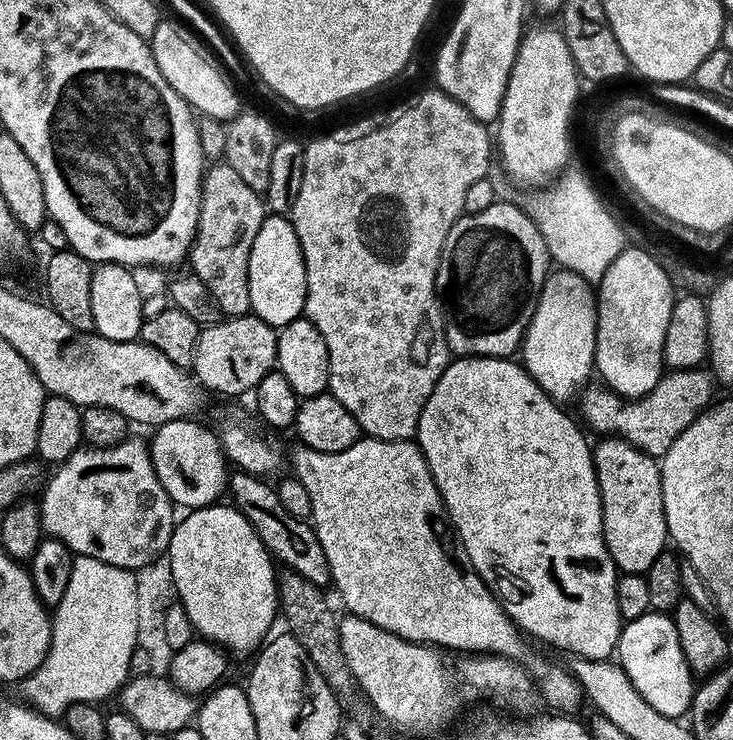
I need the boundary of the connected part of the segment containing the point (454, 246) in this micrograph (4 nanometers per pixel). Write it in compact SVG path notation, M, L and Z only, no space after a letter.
M497 202L478 214L461 215L446 234L436 265L436 286L439 295L444 295L444 337L448 339L449 353L456 358L511 357L512 351L523 345L524 333L536 313L540 289L550 275L548 264L546 242L523 207Z

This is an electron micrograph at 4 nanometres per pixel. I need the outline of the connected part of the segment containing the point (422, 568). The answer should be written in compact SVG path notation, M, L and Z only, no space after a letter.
M361 438L341 452L319 452L296 446L292 452L292 468L296 471L293 472L295 479L300 480L312 495L310 524L316 529L316 537L328 559L331 583L336 583L351 615L410 641L439 646L444 650L457 648L456 652L460 654L491 654L526 662L527 671L540 679L544 696L553 704L553 709L561 710L573 703L576 695L581 695L582 689L571 675L565 674L561 680L556 680L551 662L532 656L525 633L508 617L508 611L482 577L470 566L460 569L456 565L444 537L450 532L444 499L440 497L419 443Z

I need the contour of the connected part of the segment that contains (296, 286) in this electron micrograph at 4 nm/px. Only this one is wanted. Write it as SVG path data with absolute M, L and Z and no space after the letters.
M265 215L258 238L254 238L254 246L250 246L248 281L251 315L257 316L263 324L279 330L304 316L306 266L298 234L287 215Z

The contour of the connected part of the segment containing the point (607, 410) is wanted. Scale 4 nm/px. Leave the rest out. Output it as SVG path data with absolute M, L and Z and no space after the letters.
M700 370L669 371L661 375L654 390L639 398L625 398L603 383L595 382L580 396L583 423L588 423L596 432L604 432L600 434L624 440L646 456L663 458L670 446L674 446L678 434L696 421L709 403L708 384L702 373Z

